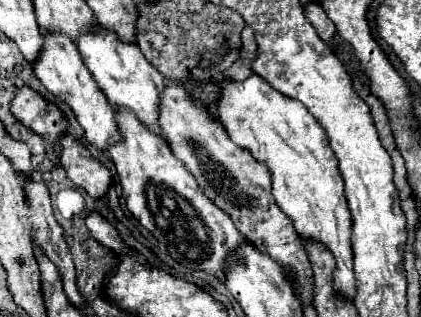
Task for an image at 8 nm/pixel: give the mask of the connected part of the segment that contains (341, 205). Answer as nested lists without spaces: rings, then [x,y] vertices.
[[[256,74],[244,82],[222,82],[218,114],[230,140],[270,168],[272,196],[280,210],[294,222],[296,232],[304,240],[324,244],[336,258],[336,270],[332,274],[334,292],[340,298],[354,300],[356,278],[350,244],[352,216],[344,196],[344,180],[338,170],[338,160],[322,126],[310,112],[306,112],[302,102],[282,96]]]

